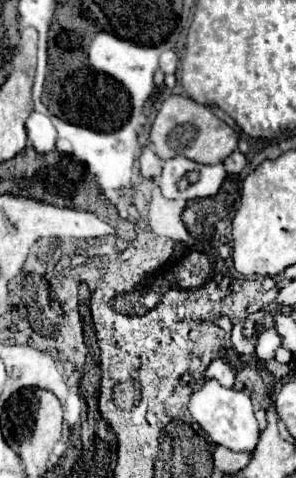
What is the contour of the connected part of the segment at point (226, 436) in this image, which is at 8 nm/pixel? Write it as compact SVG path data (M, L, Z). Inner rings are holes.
M211 379L191 397L189 413L217 445L223 445L231 451L245 451L245 453L255 451L259 441L259 427L249 395L241 395L241 391L235 389L225 389L217 379Z

